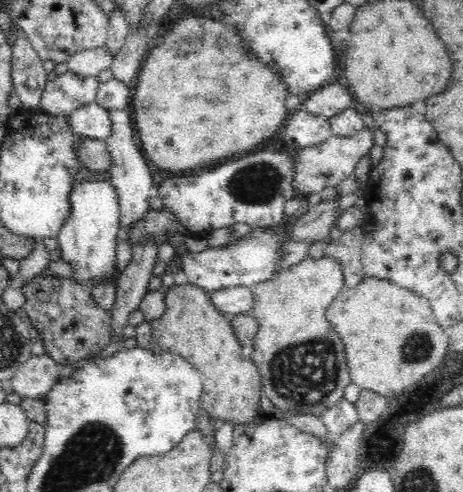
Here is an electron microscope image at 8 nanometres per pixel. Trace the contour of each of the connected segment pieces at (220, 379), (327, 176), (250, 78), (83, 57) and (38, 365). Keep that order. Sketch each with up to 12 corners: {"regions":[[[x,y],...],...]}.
{"regions":[[[195,284],[174,285],[150,322],[154,352],[202,376],[218,424],[261,414],[261,374],[230,318]],[[364,128],[289,151],[304,200],[353,176],[375,145]],[[234,25],[164,32],[131,99],[170,175],[240,156],[289,88]],[[106,45],[74,53],[69,70],[80,78],[110,69]],[[31,355],[9,384],[20,397],[40,399],[58,382],[60,364]]]}

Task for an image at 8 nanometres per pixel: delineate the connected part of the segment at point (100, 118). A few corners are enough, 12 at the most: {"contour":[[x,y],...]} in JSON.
{"contour":[[96,101],[67,120],[73,132],[106,140],[110,114]]}

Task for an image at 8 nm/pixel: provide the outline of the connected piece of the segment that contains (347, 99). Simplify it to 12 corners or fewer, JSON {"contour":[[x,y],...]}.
{"contour":[[326,84],[305,98],[304,110],[328,120],[356,104],[350,90]]}

